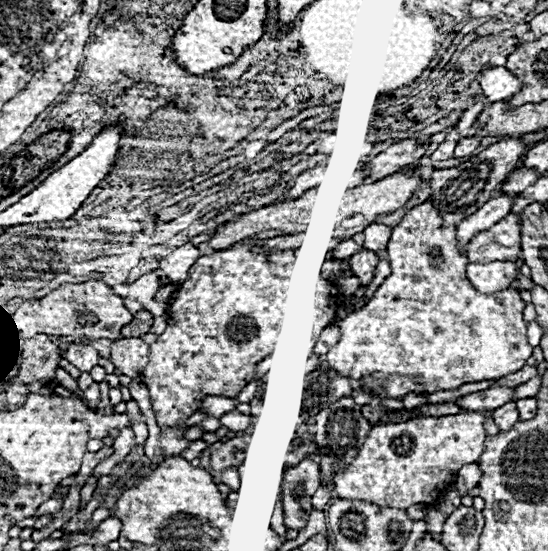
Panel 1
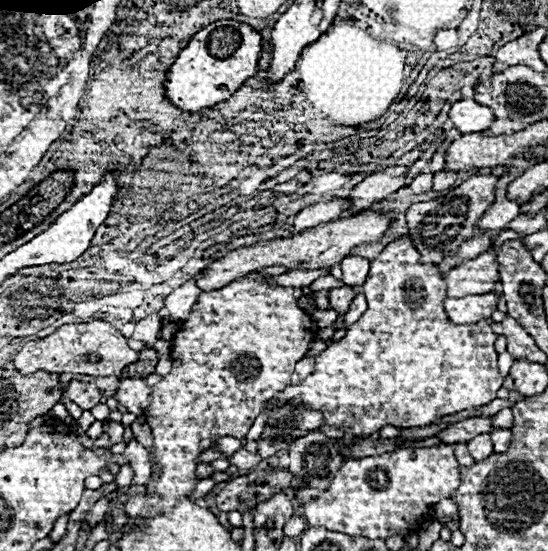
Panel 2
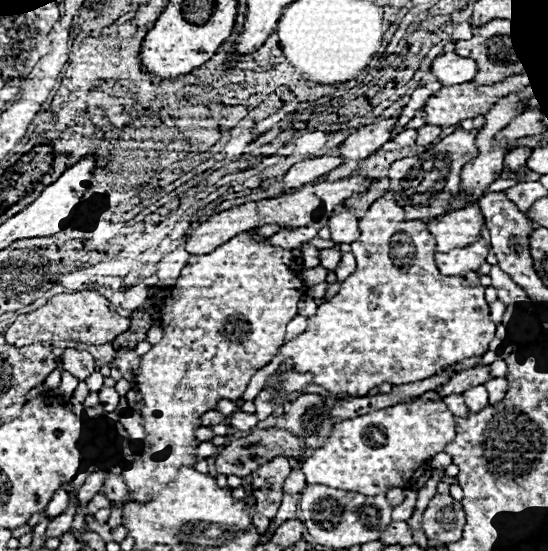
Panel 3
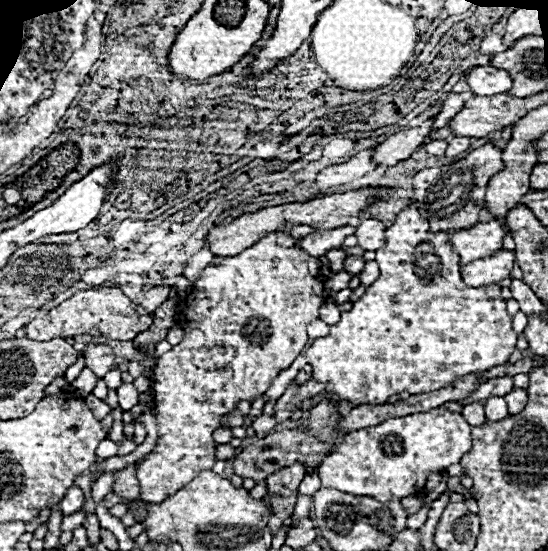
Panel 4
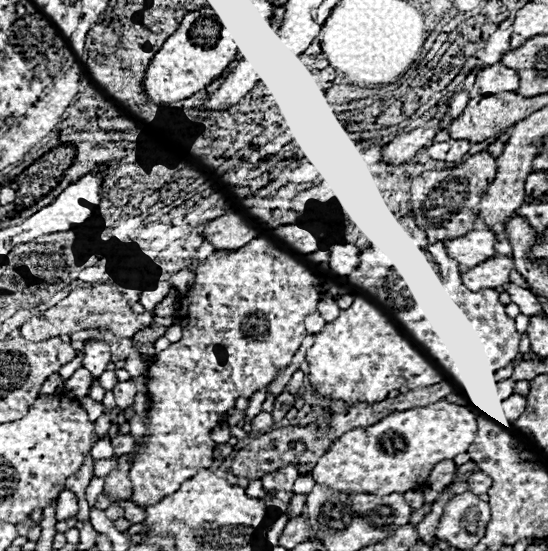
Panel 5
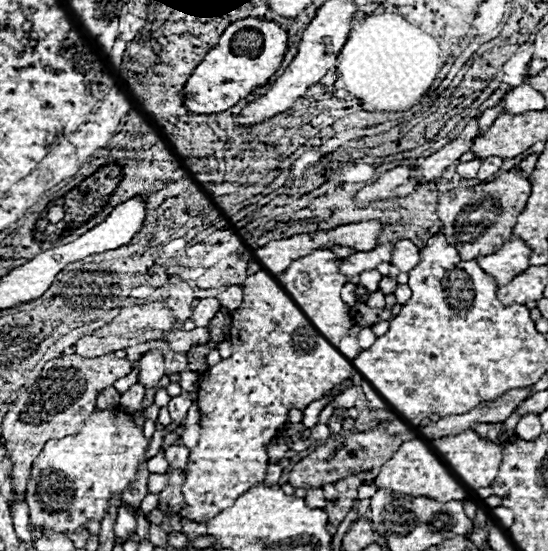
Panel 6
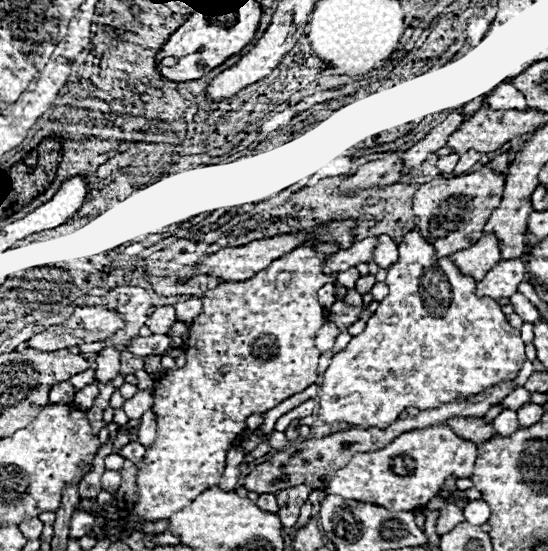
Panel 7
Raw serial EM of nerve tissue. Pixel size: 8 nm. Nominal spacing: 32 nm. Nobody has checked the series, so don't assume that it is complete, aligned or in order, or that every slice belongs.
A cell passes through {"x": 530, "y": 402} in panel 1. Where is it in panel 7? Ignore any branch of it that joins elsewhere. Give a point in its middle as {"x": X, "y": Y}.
{"x": 529, "y": 414}

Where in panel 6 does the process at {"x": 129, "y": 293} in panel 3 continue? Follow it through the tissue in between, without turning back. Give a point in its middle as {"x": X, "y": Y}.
{"x": 209, "y": 308}

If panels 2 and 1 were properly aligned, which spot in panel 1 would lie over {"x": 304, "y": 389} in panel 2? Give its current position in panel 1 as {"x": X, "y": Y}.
{"x": 329, "y": 357}

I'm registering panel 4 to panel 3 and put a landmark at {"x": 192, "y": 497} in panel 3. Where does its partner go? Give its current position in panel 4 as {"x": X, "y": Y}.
{"x": 206, "y": 498}

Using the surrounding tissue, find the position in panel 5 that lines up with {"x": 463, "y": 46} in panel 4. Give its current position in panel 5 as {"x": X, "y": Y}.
{"x": 471, "y": 43}

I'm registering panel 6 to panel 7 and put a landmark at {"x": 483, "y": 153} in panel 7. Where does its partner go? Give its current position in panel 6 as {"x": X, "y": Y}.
{"x": 506, "y": 159}

